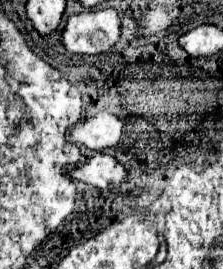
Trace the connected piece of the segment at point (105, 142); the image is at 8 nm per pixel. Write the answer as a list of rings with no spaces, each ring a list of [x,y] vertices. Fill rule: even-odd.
[[[102,110],[96,116],[84,120],[76,128],[72,128],[70,136],[82,146],[102,152],[120,142],[122,128],[124,128],[124,124],[120,122],[118,116],[110,114],[108,110]]]

